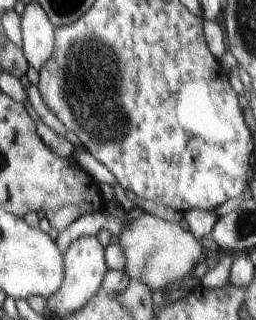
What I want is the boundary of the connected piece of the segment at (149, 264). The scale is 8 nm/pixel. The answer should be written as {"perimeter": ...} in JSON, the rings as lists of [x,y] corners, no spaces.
{"perimeter":[[[146,213],[141,214],[136,219],[129,219],[122,225],[117,234],[117,243],[125,255],[122,271],[128,277],[128,281],[141,282],[141,285],[144,285],[150,294],[161,290],[165,291],[165,283],[178,284],[186,273],[193,270],[203,254],[199,241],[191,235],[191,232],[184,231],[177,222],[163,220],[156,215]]]}

